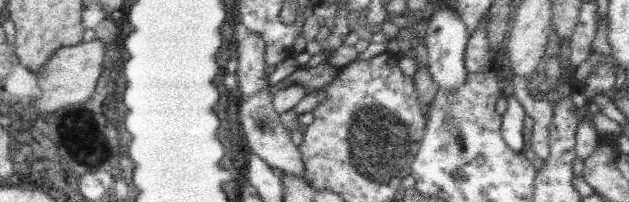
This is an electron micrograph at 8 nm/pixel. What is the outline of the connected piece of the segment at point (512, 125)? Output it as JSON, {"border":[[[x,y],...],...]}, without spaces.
{"border":[[[514,95],[507,98],[507,101],[507,110],[502,116],[501,137],[507,146],[516,152],[521,152],[526,143],[524,134],[528,133],[528,118]]]}

